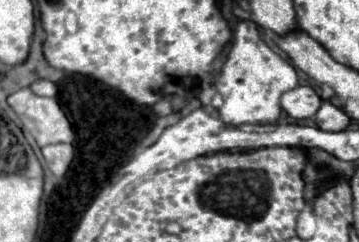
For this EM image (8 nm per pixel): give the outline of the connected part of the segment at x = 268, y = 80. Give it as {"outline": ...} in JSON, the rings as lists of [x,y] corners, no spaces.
{"outline":[[[251,20],[239,22],[233,34],[233,44],[223,66],[217,90],[223,94],[225,104],[219,108],[221,120],[233,126],[239,124],[273,124],[281,114],[279,98],[283,92],[297,86],[295,68],[281,60],[259,36],[257,26]]]}

